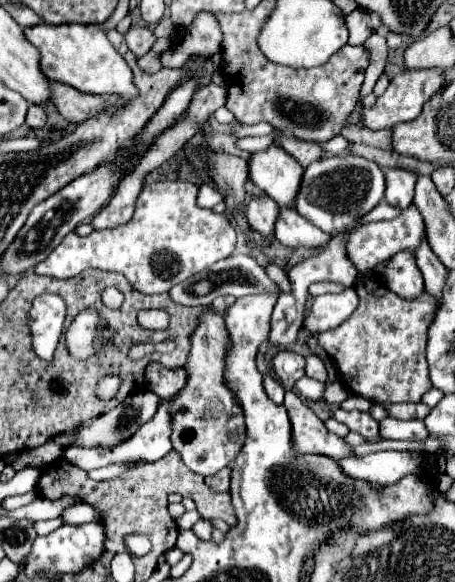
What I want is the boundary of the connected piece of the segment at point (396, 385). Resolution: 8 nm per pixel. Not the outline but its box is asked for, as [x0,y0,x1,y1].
[317,279,433,403]

